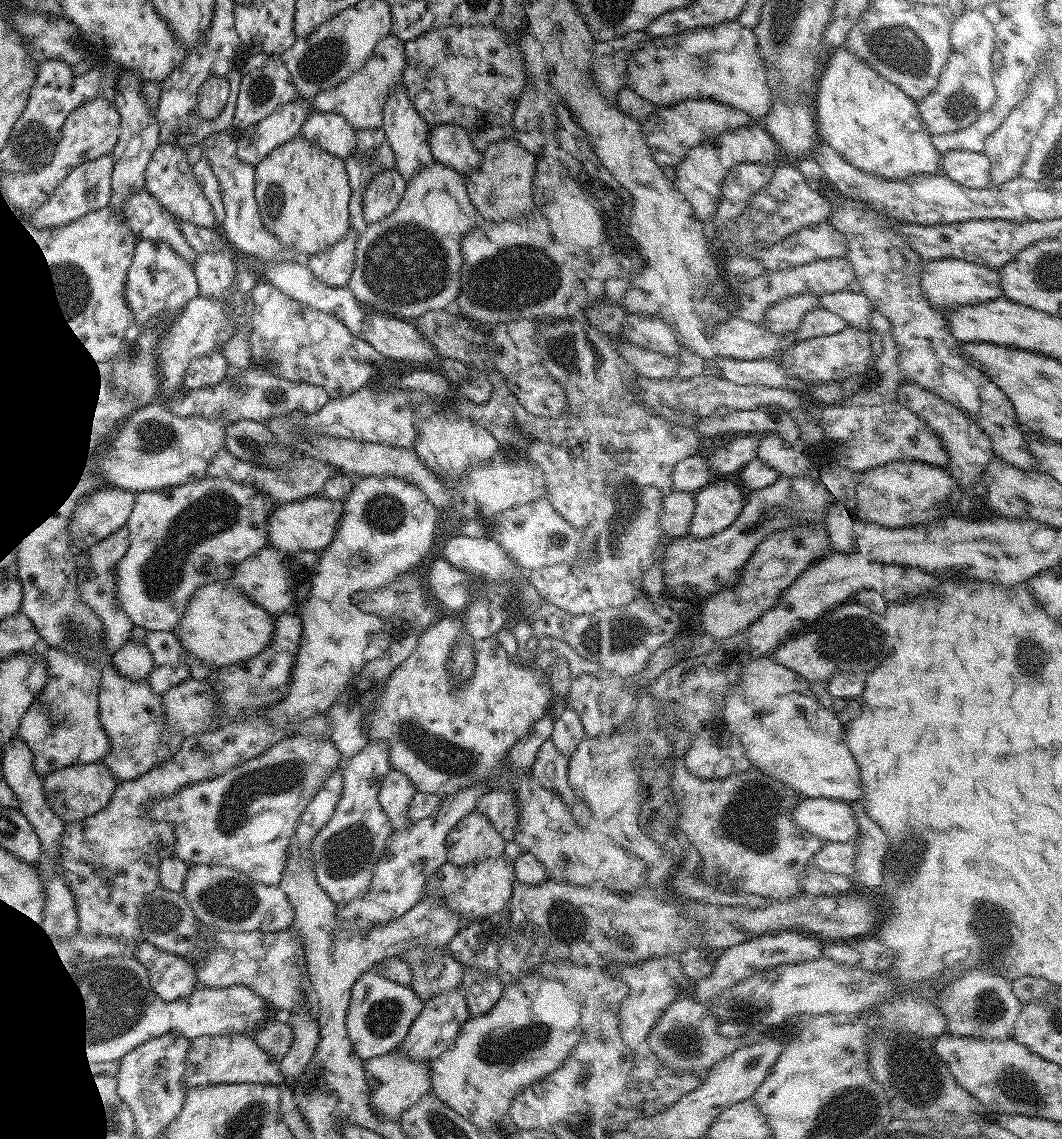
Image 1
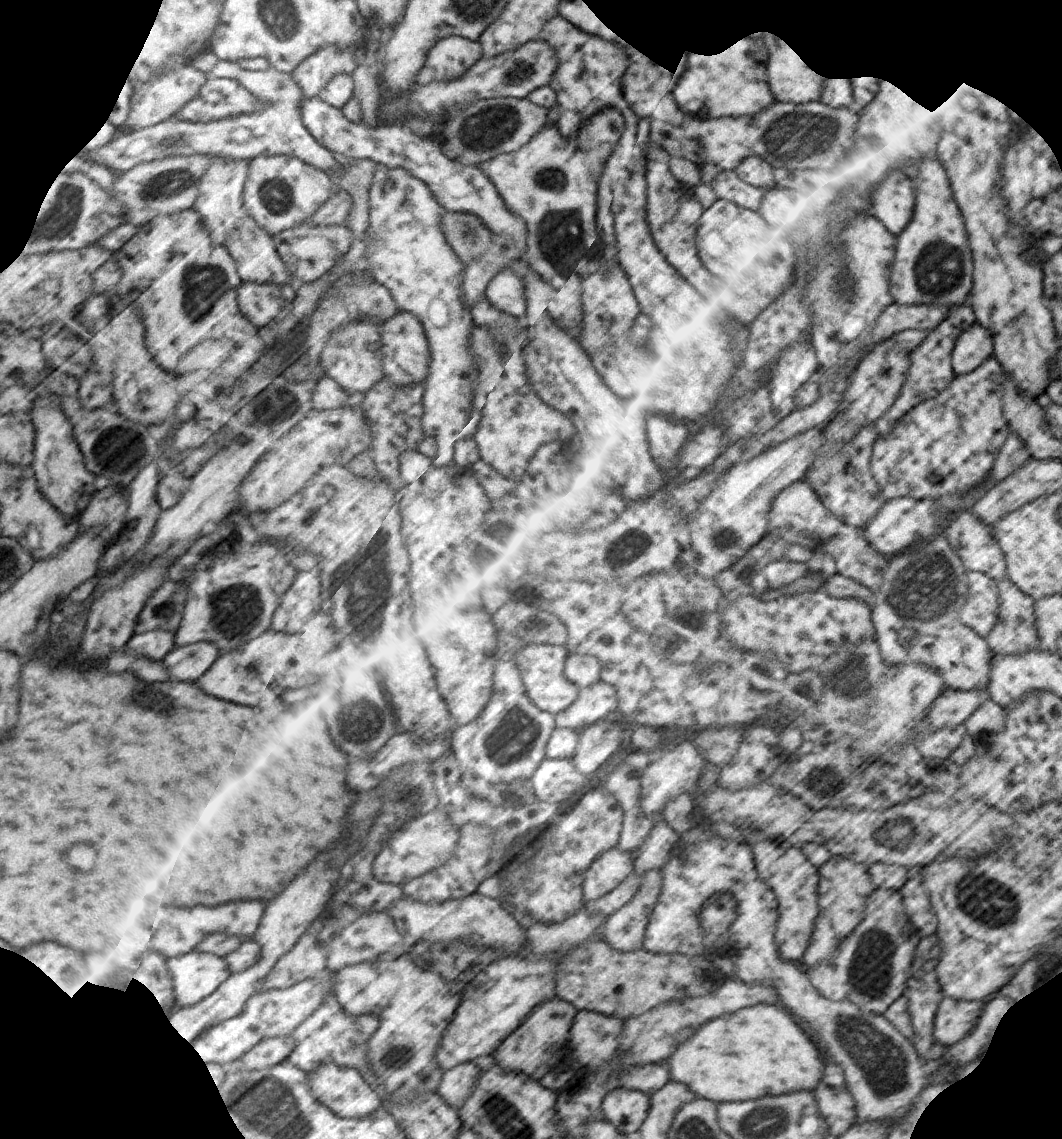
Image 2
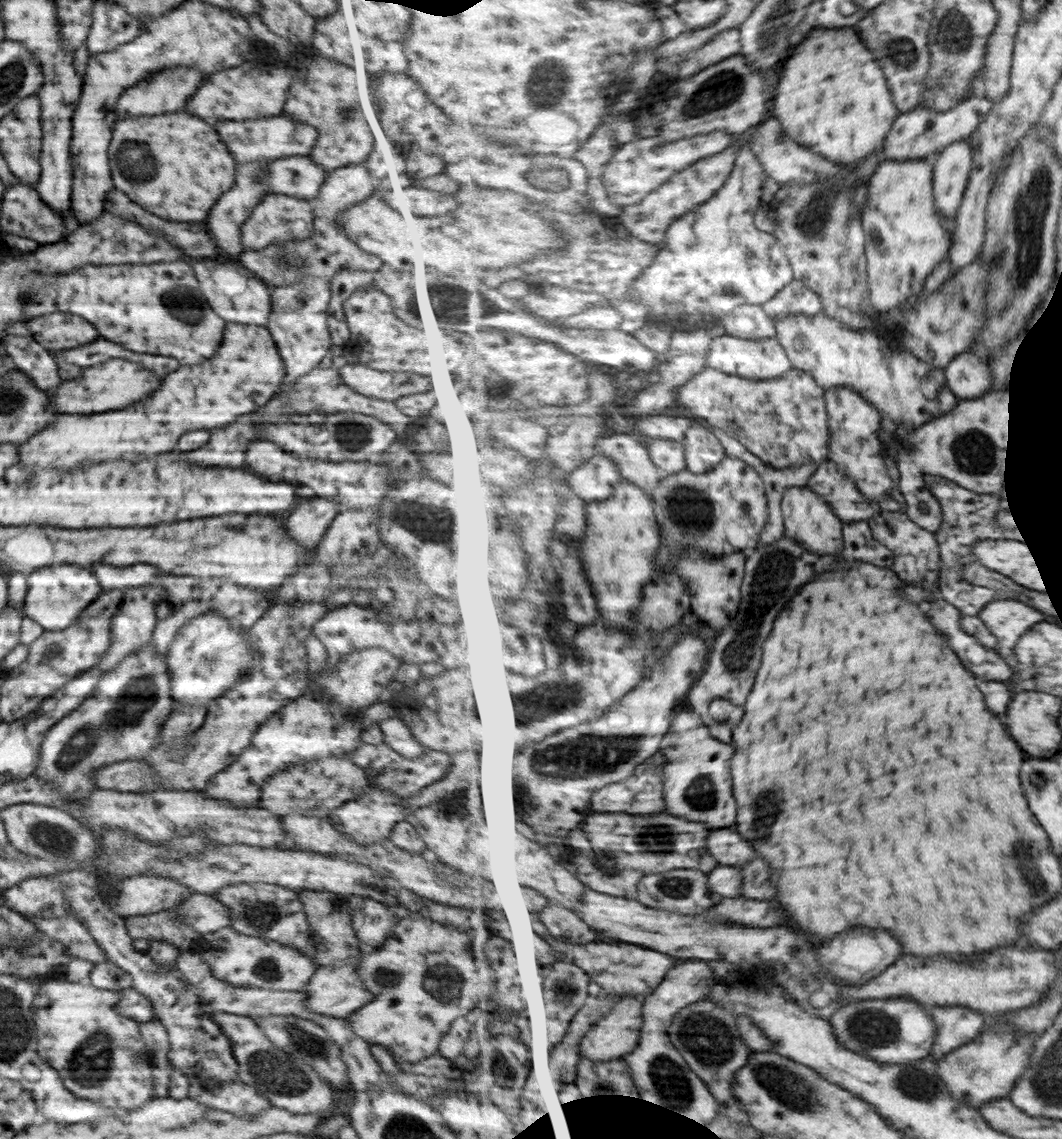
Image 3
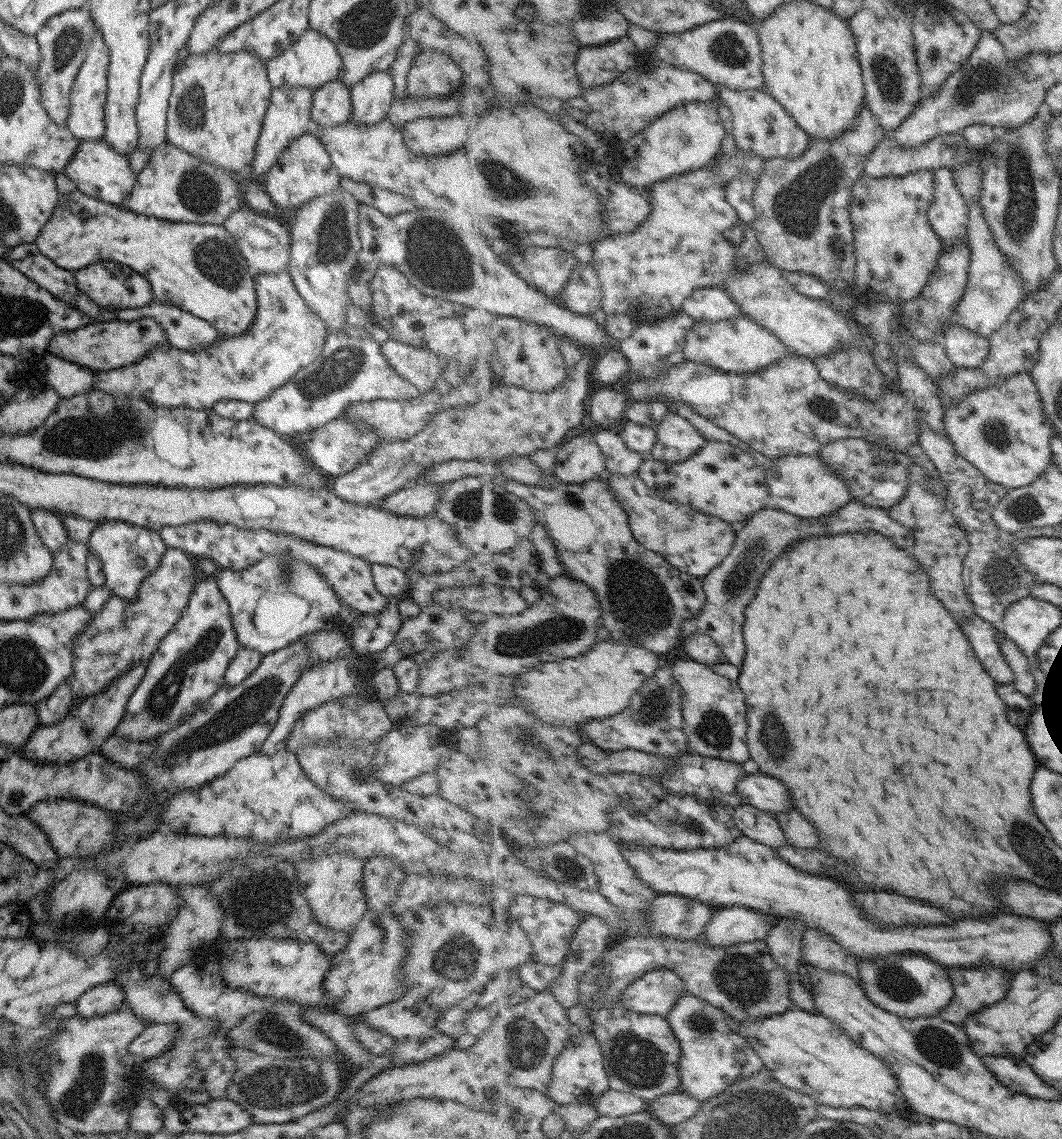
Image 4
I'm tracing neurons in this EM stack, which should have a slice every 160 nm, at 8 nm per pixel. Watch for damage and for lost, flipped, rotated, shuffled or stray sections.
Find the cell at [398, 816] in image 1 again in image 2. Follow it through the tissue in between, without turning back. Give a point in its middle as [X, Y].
[505, 291]

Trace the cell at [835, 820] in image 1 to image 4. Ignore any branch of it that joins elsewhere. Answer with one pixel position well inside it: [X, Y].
[765, 793]

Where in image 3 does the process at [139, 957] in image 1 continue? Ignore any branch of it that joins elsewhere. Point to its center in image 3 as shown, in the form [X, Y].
[42, 897]

